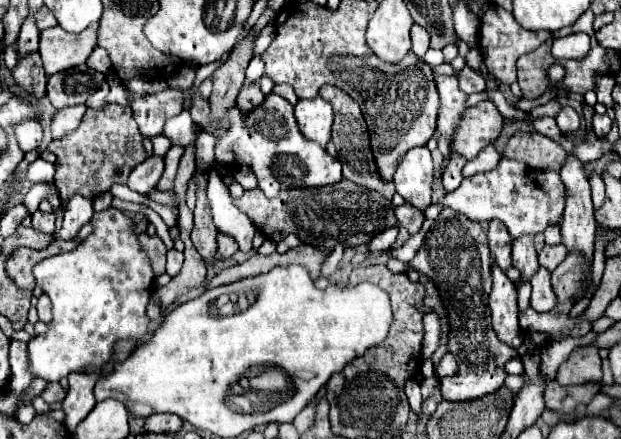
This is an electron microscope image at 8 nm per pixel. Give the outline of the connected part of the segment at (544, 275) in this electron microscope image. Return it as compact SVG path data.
M540 266L540 270L530 278L530 284L532 284L532 298L530 298L532 308L538 312L552 310L552 306L556 304L556 296L550 286L550 272L544 270L544 266Z

